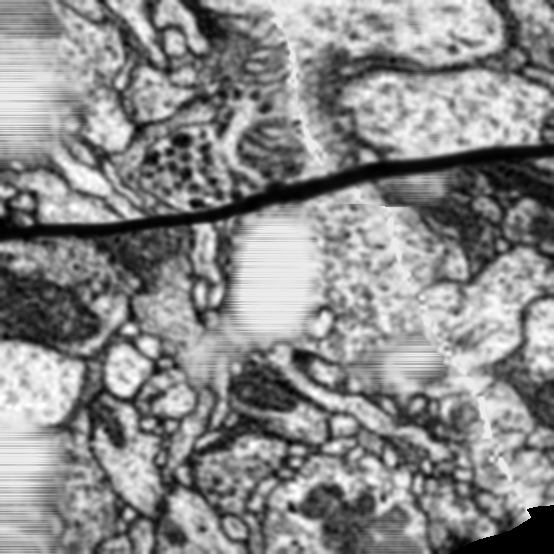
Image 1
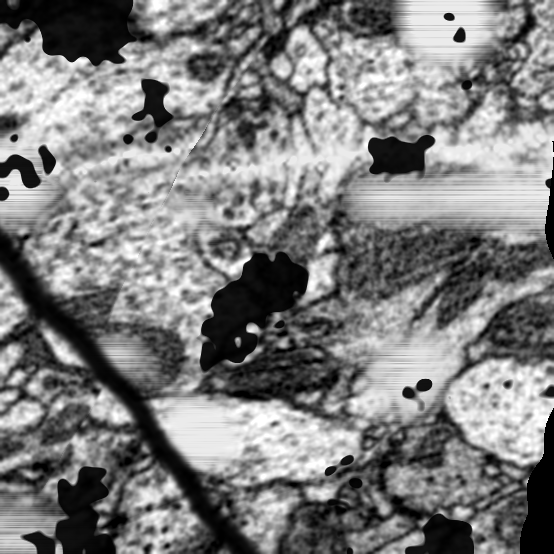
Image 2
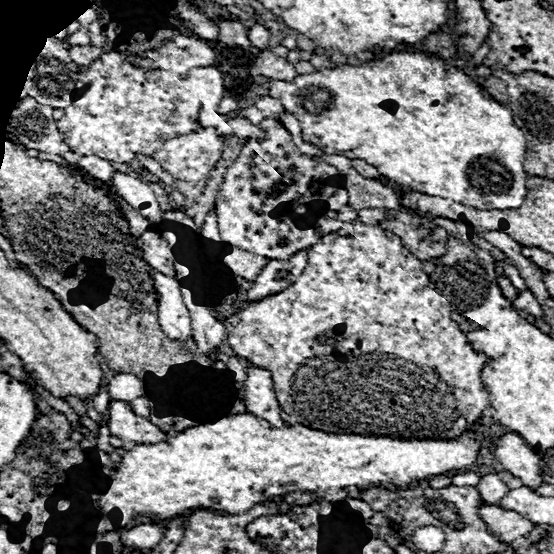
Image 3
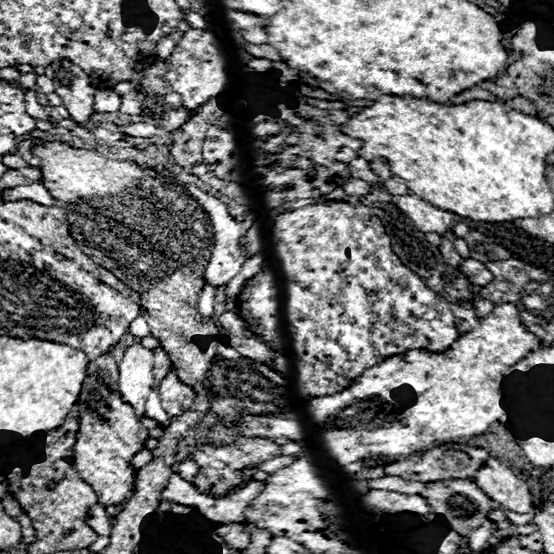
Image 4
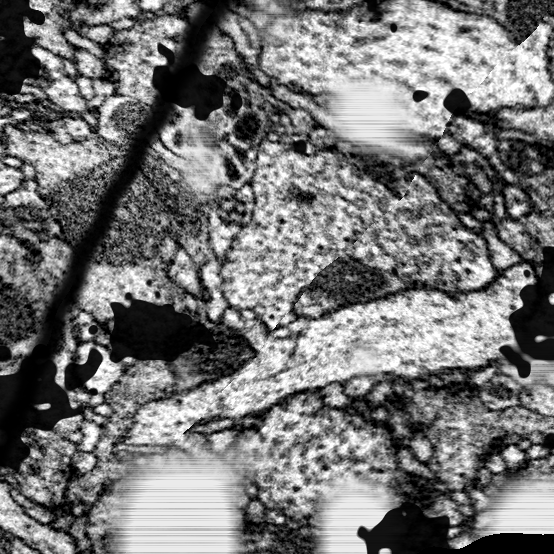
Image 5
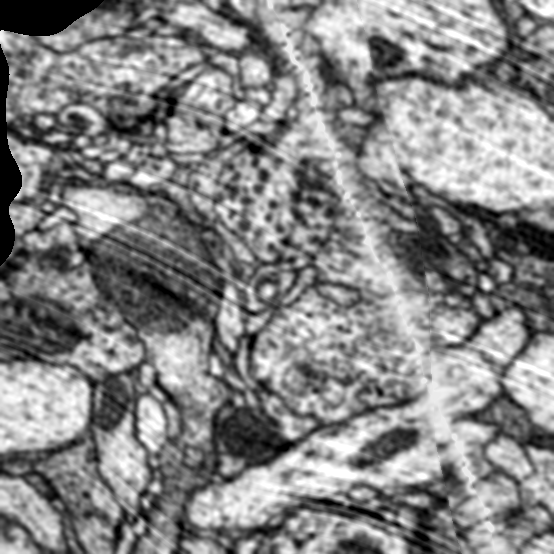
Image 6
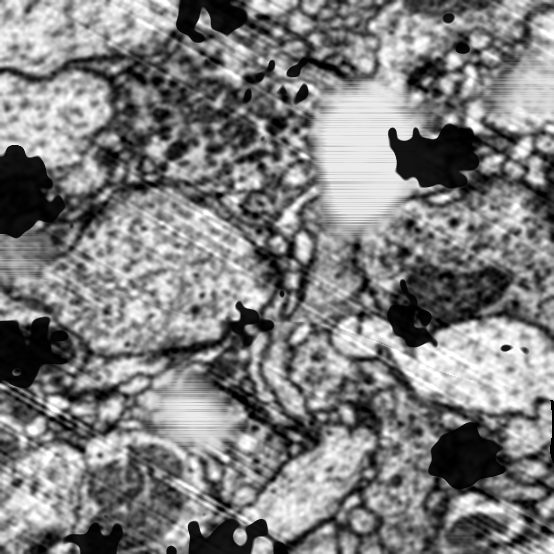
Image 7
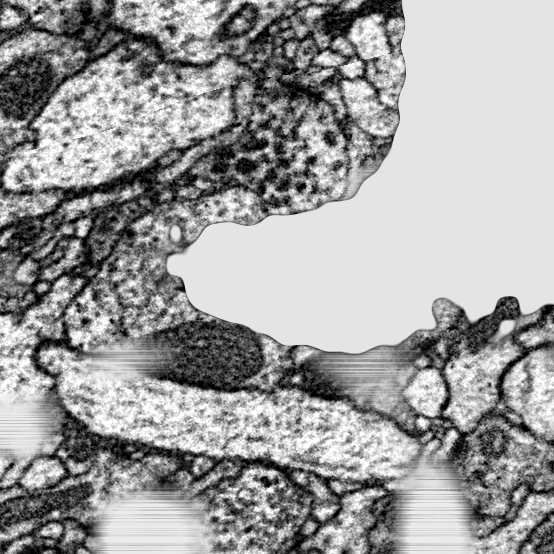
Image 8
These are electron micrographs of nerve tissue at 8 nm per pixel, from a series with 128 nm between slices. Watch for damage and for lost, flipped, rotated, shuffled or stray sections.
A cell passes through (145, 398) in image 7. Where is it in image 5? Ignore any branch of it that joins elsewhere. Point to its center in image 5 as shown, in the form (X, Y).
(359, 387)

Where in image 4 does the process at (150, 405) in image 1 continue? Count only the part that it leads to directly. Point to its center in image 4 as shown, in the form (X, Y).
(176, 398)

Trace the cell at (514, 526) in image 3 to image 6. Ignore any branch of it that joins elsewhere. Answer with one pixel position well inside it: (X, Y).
(509, 457)

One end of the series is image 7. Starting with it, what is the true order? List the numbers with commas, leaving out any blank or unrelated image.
7, 1, 4, 6, 5, 8, 2, 3

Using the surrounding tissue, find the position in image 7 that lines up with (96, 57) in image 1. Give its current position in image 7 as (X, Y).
(397, 19)

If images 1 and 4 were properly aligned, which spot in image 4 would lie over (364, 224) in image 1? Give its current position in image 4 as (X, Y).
(335, 256)

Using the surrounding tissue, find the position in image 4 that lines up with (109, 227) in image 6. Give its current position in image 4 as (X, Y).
(72, 183)

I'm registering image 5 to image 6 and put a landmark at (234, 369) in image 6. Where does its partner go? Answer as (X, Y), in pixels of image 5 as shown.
(210, 299)

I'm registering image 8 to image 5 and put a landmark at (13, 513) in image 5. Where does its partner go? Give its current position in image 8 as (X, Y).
(512, 530)

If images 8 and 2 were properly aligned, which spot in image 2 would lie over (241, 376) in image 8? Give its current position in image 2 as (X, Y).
(148, 382)

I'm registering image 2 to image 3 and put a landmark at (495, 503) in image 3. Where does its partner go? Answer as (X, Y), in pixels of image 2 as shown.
(38, 398)

